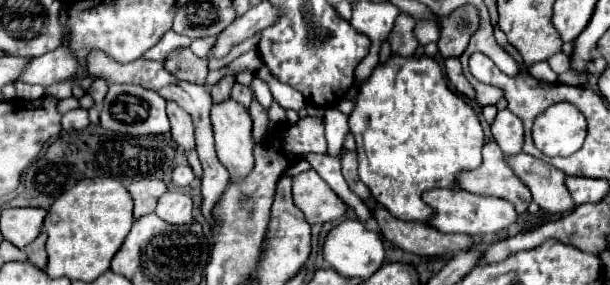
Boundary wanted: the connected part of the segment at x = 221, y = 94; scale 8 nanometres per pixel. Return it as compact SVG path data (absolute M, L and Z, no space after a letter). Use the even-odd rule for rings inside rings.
M228 75L228 77L224 77L220 83L216 83L216 85L210 89L210 93L212 93L212 103L214 103L214 105L220 105L220 103L228 101L234 83L236 83L234 75Z

